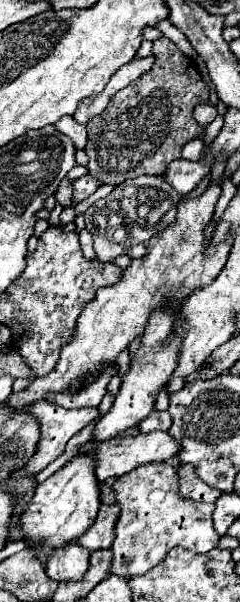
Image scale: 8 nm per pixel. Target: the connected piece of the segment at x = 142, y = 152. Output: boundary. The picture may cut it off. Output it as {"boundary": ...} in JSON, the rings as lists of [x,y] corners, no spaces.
{"boundary":[[[167,37],[153,43],[153,55],[155,55],[155,65],[151,67],[151,71],[147,71],[127,89],[115,93],[109,105],[105,107],[105,113],[93,117],[85,125],[89,133],[89,141],[85,147],[85,153],[89,155],[87,169],[101,183],[121,185],[139,175],[163,175],[171,161],[181,159],[183,145],[205,133],[205,127],[201,127],[193,119],[193,109],[197,103],[205,103],[209,99],[209,87],[203,83],[195,63],[189,57],[185,57],[177,49],[177,45],[171,43]]]}

